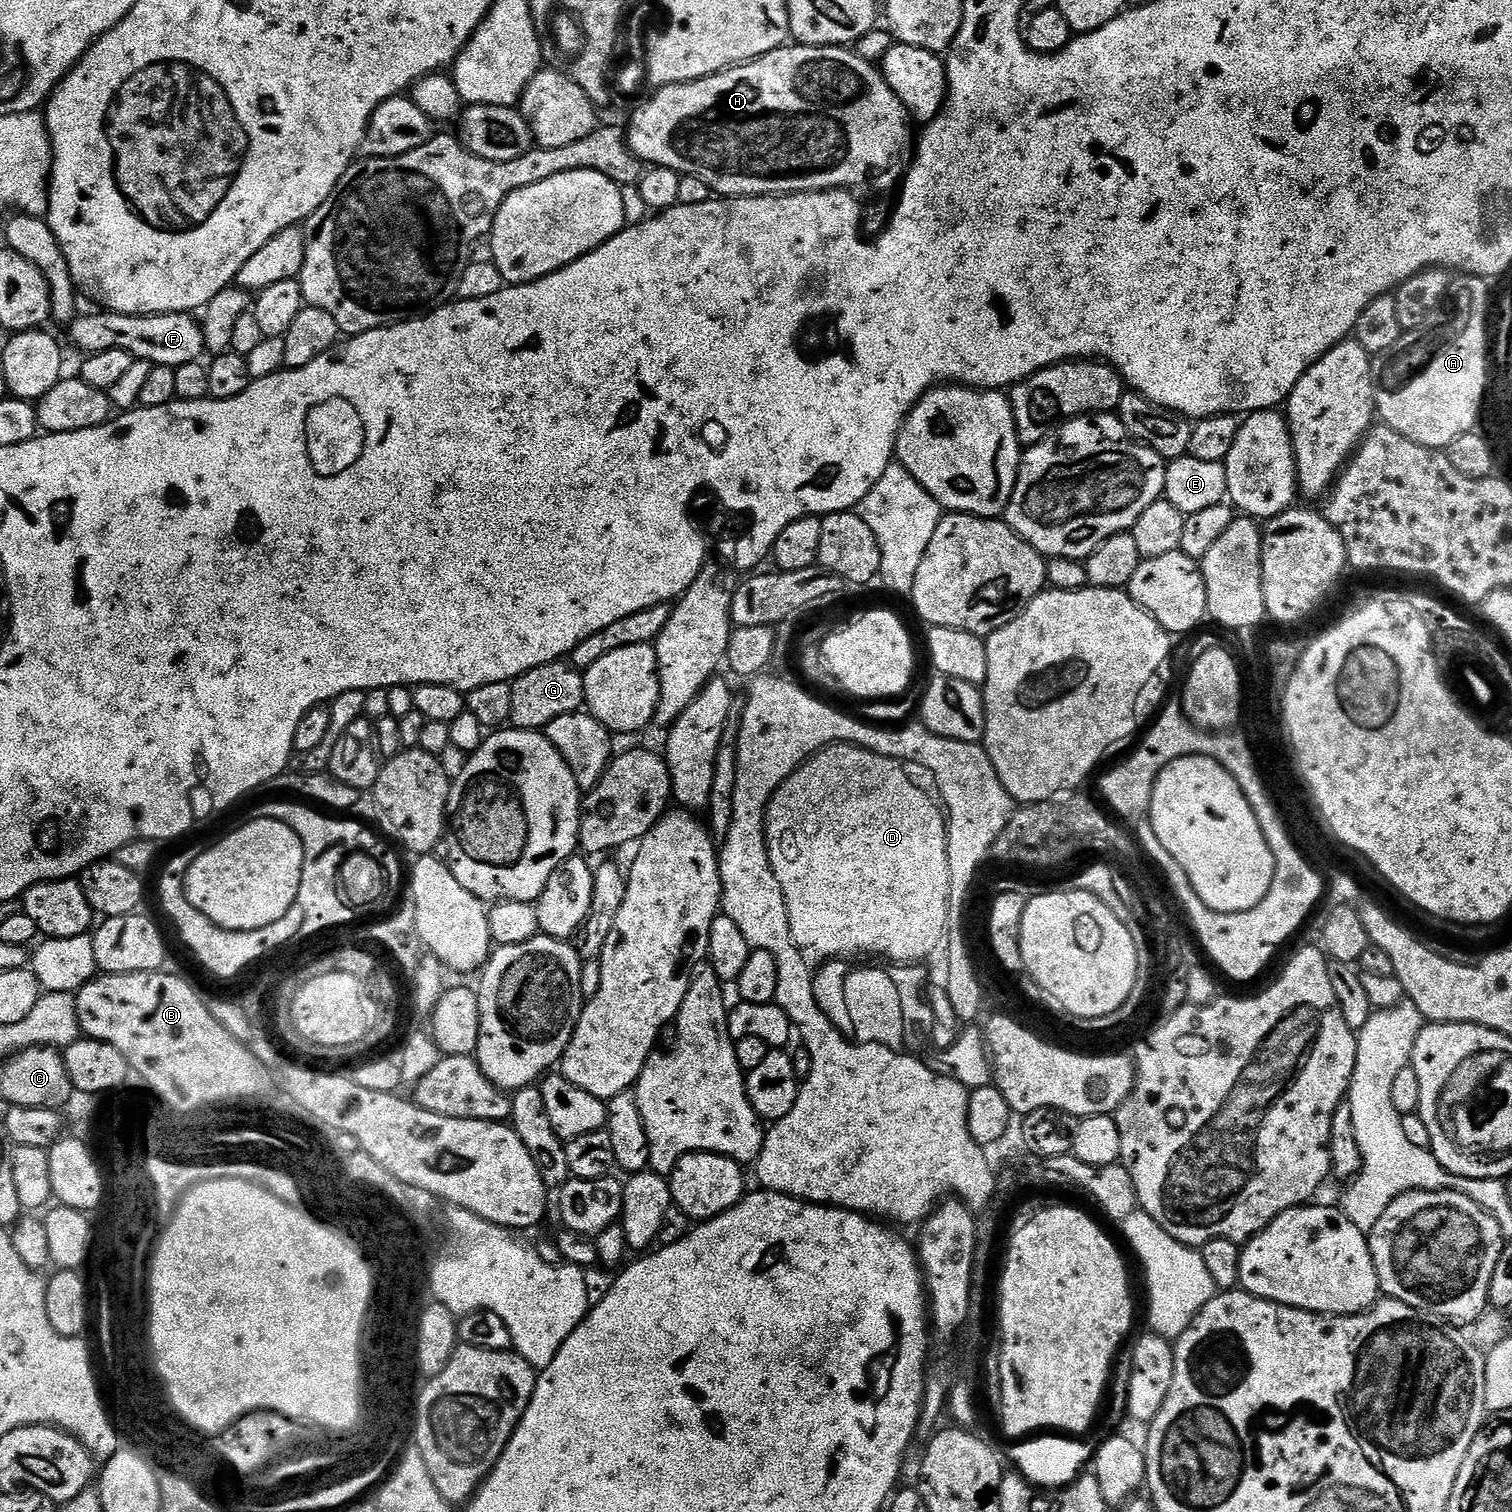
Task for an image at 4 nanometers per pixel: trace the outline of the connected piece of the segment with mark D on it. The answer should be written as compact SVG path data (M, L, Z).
M835 743L817 752L815 756L805 760L804 763L780 785L778 791L772 796L772 801L768 804L768 815L764 822L764 837L768 843L769 856L771 862L776 864L776 876L780 876L780 884L784 884L784 896L788 896L788 910L792 912L792 934L796 935L796 940L800 940L800 944L804 944L806 954L810 954L813 960L817 960L819 957L837 960L841 958L841 953L850 954L851 952L858 951L874 951L875 953L884 952L884 961L892 961L901 966L907 966L907 964L919 965L924 961L924 952L932 952L932 944L936 944L936 940L940 940L940 928L944 928L944 904L948 904L948 879L952 877L948 872L950 862L944 861L944 852L948 848L946 816L937 804L937 801L935 799L932 801L922 789L918 788L903 768L905 767L901 764L901 761L891 760L888 756L879 756L876 752L871 752L870 749Z

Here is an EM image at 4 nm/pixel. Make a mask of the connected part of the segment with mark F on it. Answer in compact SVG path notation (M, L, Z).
M96 310L93 316L84 316L84 314L77 315L76 319L70 325L72 331L72 344L80 351L80 354L91 354L93 352L101 352L102 350L126 350L133 358L137 360L148 360L153 366L161 364L162 366L170 366L177 368L183 364L195 364L201 359L200 355L205 355L206 349L204 346L204 330L201 321L195 315L186 312L160 312L156 316L127 316L121 312L109 312L107 310Z

